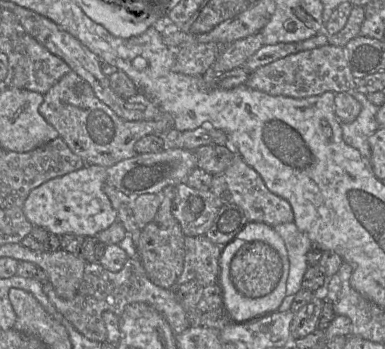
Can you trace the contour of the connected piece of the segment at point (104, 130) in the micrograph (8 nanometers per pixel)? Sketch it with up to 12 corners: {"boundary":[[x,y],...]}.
{"boundary":[[75,72],[39,113],[86,165],[136,155],[146,135],[173,129],[169,113],[128,121]]}

